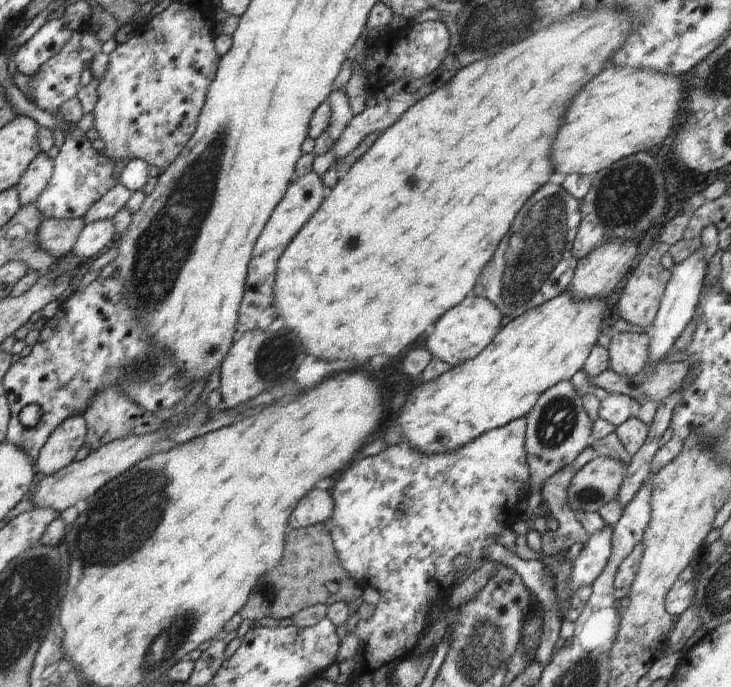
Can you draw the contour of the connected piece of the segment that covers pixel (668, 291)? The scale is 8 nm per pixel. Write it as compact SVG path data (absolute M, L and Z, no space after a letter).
M701 245L692 256L688 257L684 262L674 265L672 268L672 276L666 285L658 312L651 324L647 364L660 366L660 360L666 356L666 352L670 352L670 348L674 346L678 336L684 332L684 328L688 326L688 322L694 317L700 294L702 294L701 290L705 279L706 267L704 246Z

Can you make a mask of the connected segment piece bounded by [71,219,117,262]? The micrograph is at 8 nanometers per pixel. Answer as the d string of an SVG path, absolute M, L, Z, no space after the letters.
M112 219L87 224L80 232L71 252L85 262L92 256L98 256L104 248L108 248L108 244L116 237Z

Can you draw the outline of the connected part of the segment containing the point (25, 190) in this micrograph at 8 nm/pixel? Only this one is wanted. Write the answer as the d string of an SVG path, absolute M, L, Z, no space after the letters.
M40 151L24 171L20 182L15 186L20 206L34 204L53 175L53 159Z

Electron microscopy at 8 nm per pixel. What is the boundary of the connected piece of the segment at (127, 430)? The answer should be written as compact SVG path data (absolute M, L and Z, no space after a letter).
M116 386L112 388L102 388L98 394L92 398L92 404L88 406L88 410L83 414L84 422L86 422L86 436L84 445L90 449L88 454L96 452L98 448L102 448L105 444L110 444L114 440L122 440L129 436L144 436L144 434L152 434L156 430L160 430L163 422L159 420L151 412L142 410L140 406L136 406L126 394L122 394Z

